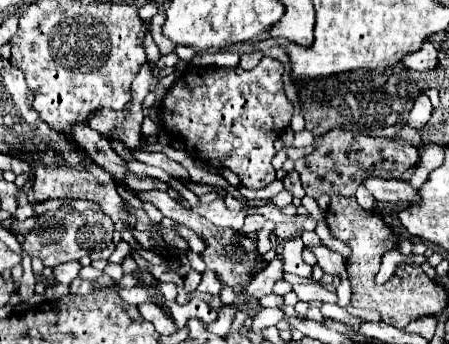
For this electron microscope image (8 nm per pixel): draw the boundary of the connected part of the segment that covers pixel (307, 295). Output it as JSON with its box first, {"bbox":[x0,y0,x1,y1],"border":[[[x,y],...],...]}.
{"bbox":[293,284,337,304],"border":[[[295,284],[295,286],[293,286],[293,290],[297,292],[299,300],[303,300],[303,302],[319,300],[319,302],[337,304],[337,292],[329,292],[329,290],[321,288],[319,284]]]}

